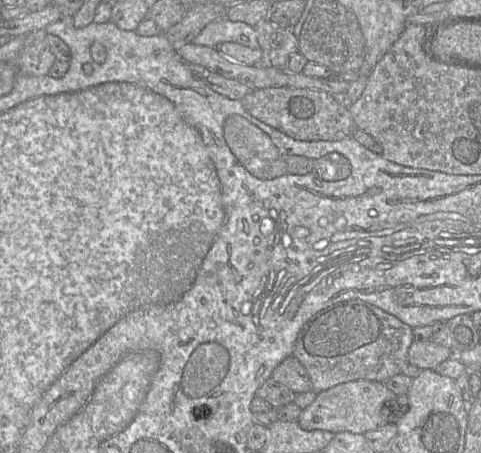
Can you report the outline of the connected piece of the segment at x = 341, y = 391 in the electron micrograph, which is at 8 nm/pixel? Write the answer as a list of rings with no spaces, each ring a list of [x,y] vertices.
[[[356,380],[338,384],[318,393],[316,399],[301,411],[298,423],[304,430],[325,430],[334,434],[365,434],[390,424],[387,423],[387,418],[391,413],[385,402],[396,397],[397,395],[388,389],[384,382]]]

